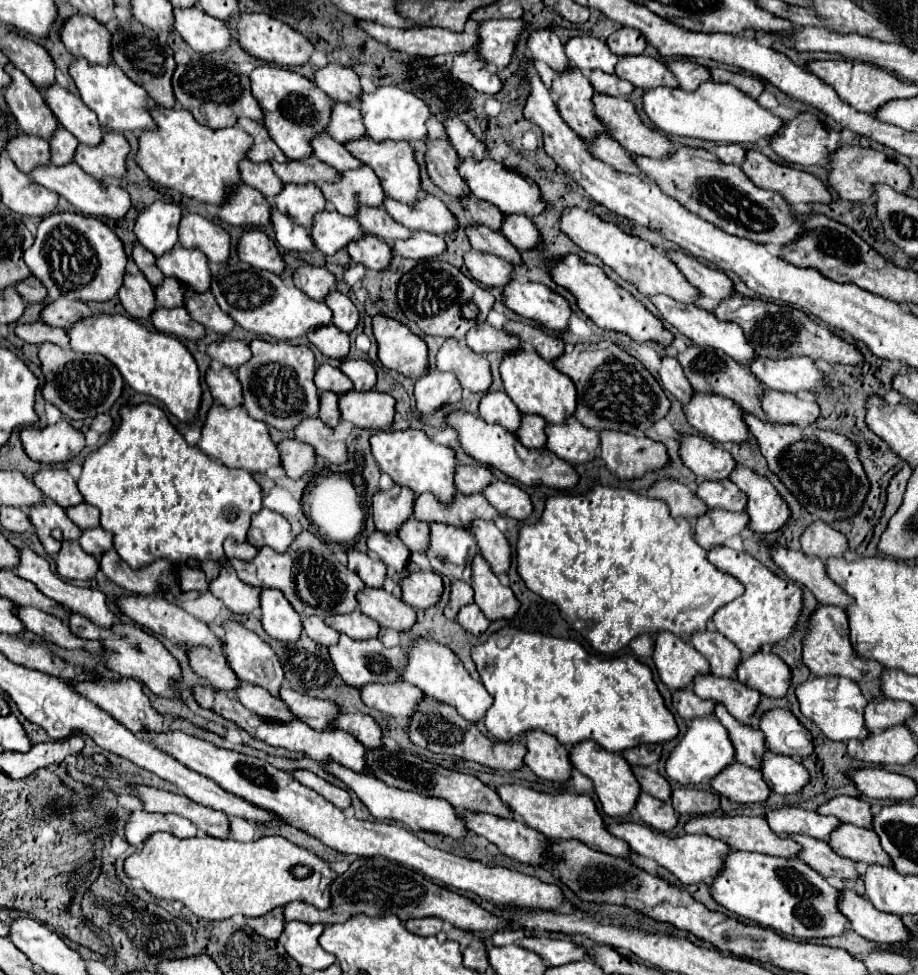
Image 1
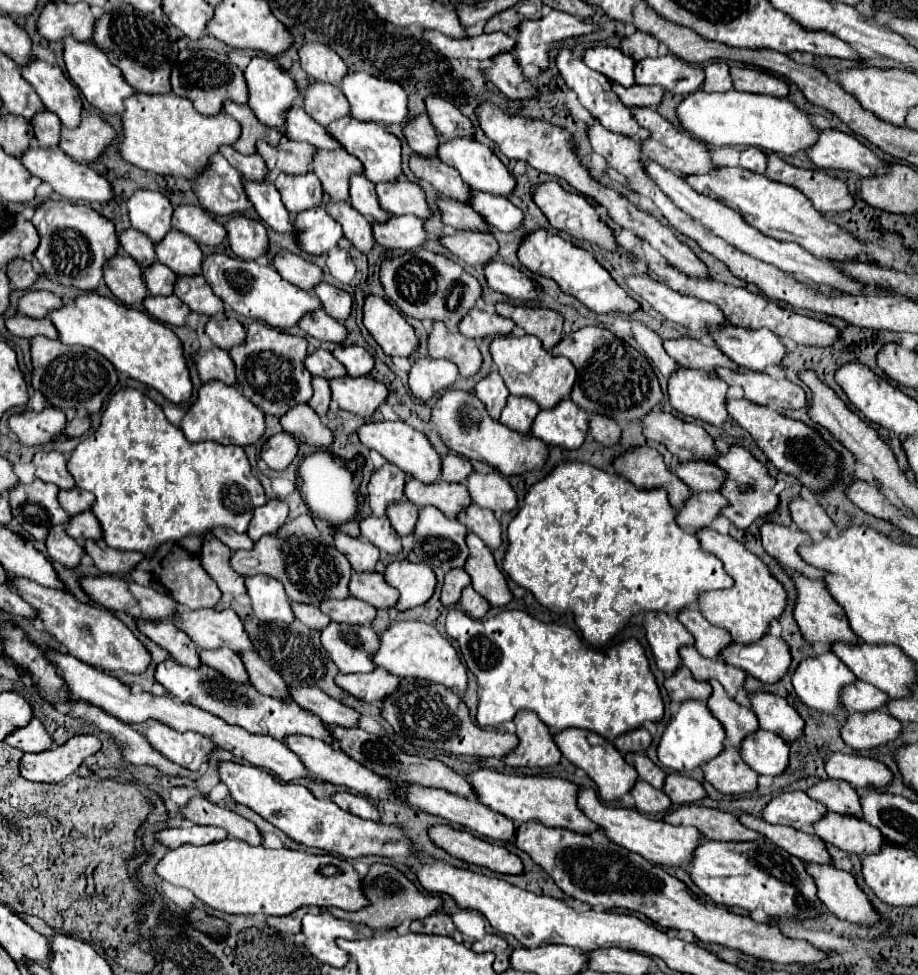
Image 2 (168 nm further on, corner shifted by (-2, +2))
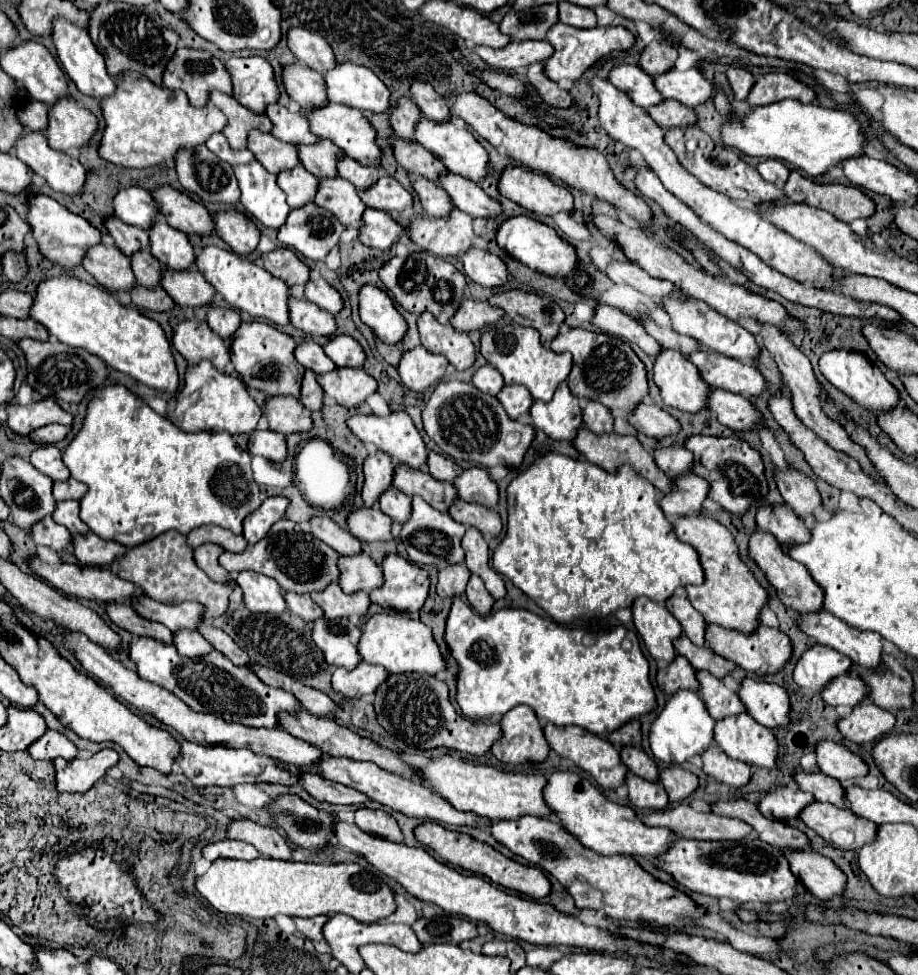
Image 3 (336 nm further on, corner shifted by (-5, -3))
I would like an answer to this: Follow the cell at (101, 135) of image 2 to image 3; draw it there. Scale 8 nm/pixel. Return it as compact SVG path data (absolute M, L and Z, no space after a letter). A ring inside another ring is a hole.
M67 95L49 107L47 141L57 151L71 151L87 143L97 131L95 115Z

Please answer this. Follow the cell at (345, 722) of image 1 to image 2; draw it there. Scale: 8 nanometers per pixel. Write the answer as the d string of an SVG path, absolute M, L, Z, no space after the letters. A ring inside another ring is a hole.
M310 686L290 688L290 694L292 694L294 702L300 708L304 708L304 710L320 716L322 722L326 722L326 724L354 728L360 722L360 712L356 712L354 708L348 708L348 706L340 704L338 700L330 698L328 694L324 694L318 688L310 688Z

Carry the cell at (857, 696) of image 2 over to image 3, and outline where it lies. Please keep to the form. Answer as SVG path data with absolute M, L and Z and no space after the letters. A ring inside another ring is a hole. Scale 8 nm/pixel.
M841 675L833 681L829 681L829 685L821 691L821 699L827 705L857 705L863 699L867 699L867 691L869 687L865 687L865 683L861 679L857 679L855 675Z

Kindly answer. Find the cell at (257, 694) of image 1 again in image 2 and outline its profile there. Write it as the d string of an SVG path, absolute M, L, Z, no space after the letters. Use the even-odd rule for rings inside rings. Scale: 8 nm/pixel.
M200 650L200 658L206 666L222 672L228 680L236 684L250 684L242 660L232 650Z

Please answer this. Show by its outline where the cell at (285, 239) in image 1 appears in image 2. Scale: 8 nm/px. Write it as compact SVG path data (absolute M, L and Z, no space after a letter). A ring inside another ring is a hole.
M270 176L262 184L244 180L244 190L246 190L250 202L254 204L258 216L270 228L274 228L278 234L296 234L294 220L292 220L290 212L284 208L280 194Z

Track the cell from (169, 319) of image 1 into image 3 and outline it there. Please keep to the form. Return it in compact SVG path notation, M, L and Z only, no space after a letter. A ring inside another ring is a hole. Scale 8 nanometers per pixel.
M135 285L129 291L129 295L131 295L131 301L141 309L151 309L151 311L171 311L173 309L173 299L161 287Z

